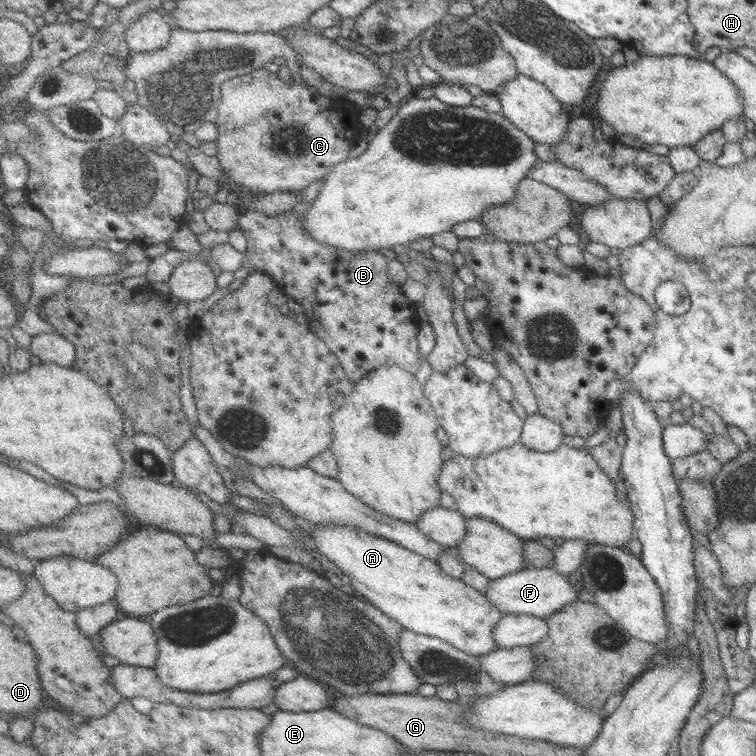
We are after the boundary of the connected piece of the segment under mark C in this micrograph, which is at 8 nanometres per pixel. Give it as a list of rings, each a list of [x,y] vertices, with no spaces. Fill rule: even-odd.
[[[265,69],[231,78],[222,85],[220,113],[216,120],[220,130],[216,158],[239,190],[251,194],[300,192],[313,182],[325,179],[335,167],[349,160],[351,148],[363,137],[363,126],[359,122],[362,109],[339,97],[322,96],[319,91],[305,83],[287,83]]]

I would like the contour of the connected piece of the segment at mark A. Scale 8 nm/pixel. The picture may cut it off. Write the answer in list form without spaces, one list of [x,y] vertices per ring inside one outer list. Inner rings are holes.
[[[323,524],[311,535],[318,554],[327,557],[350,578],[354,592],[398,620],[403,629],[439,638],[473,656],[499,648],[495,628],[505,614],[479,589],[446,574],[435,560],[361,528]]]

